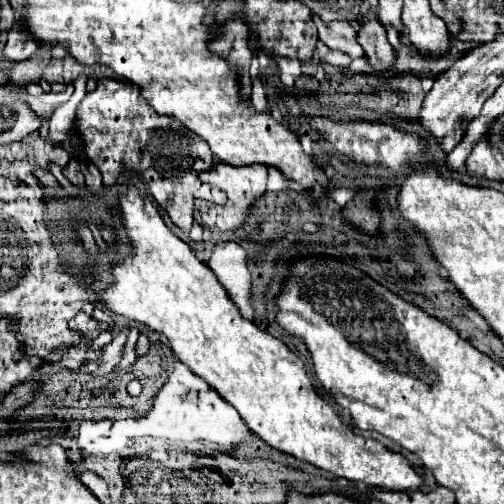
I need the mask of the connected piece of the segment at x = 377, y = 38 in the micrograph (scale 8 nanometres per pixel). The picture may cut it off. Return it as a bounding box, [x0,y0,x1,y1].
[358,9,394,75]

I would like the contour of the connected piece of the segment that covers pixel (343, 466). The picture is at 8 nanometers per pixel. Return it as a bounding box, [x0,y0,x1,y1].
[96,183,422,491]

